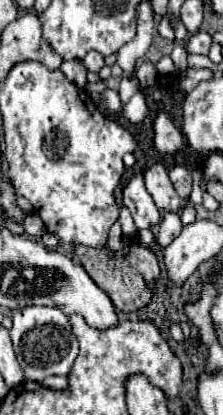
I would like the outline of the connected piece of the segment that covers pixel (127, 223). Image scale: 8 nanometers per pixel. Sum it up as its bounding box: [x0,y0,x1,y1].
[119,205,137,237]

